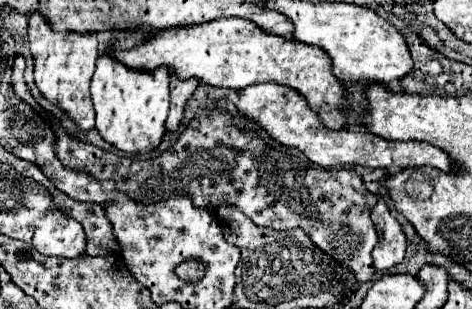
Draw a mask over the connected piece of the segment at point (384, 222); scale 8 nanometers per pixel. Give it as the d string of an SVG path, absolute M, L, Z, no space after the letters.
M378 197L376 205L372 207L372 221L378 233L378 245L374 247L374 267L386 271L398 263L402 263L406 253L406 235L400 223L390 215L382 197Z

